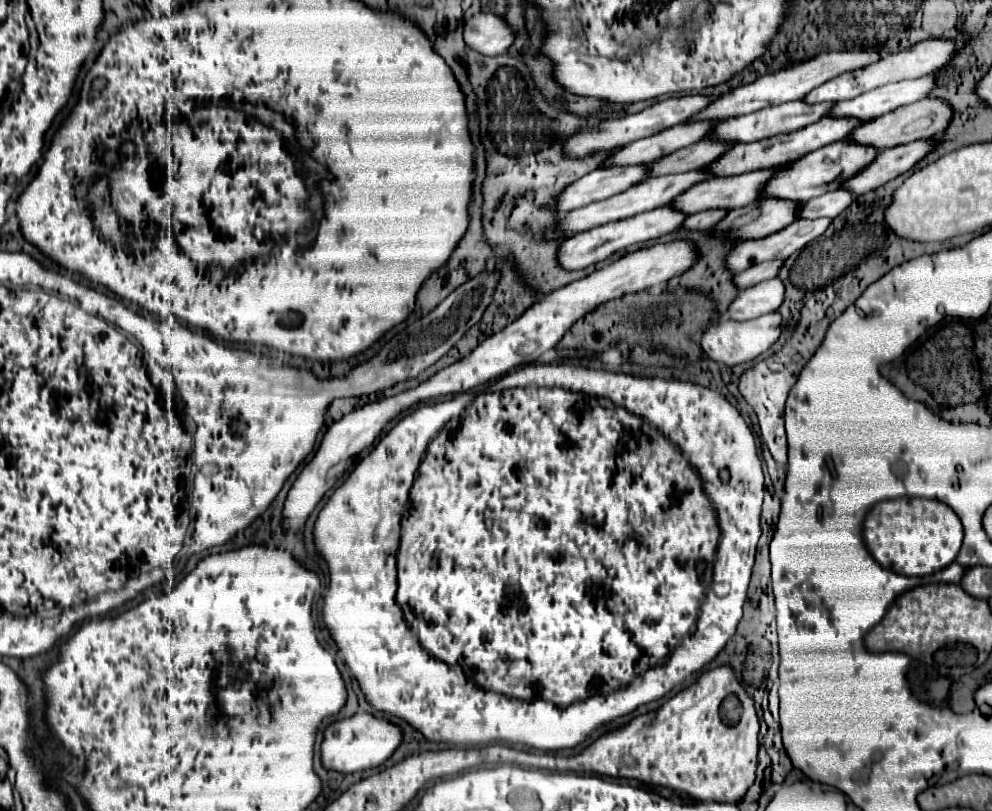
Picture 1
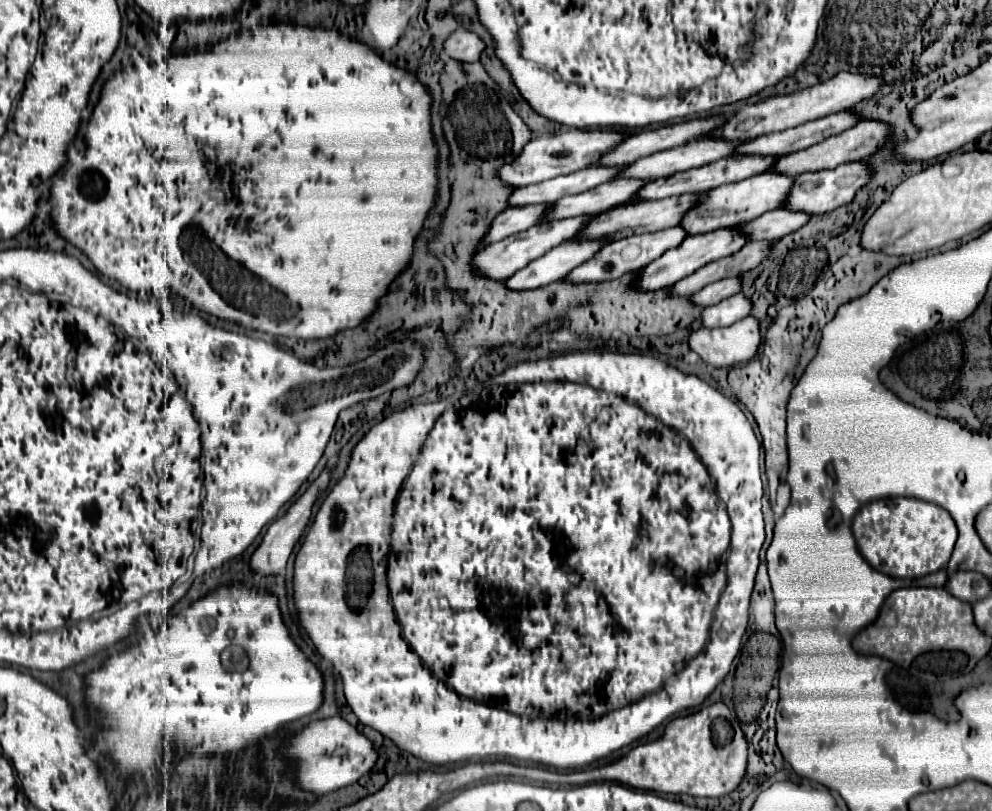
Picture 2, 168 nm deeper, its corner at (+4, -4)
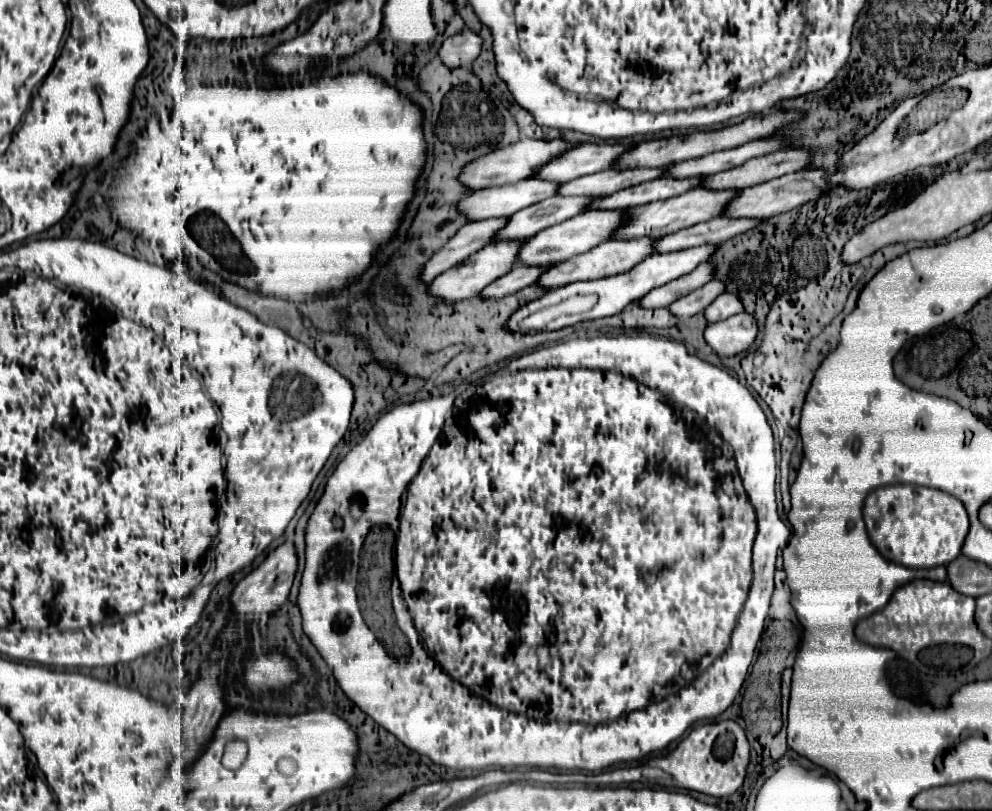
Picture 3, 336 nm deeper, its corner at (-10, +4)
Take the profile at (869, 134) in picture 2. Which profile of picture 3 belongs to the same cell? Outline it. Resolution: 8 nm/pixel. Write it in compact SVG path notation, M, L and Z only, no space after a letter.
M786 149L778 153L770 153L764 157L748 159L744 165L716 173L708 177L702 185L708 189L746 189L752 185L766 183L770 179L782 177L786 173L802 171L810 165L812 151L810 149Z

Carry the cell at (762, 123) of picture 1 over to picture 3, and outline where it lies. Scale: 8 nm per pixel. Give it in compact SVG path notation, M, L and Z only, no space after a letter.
M668 167L660 169L606 169L600 173L584 175L574 181L560 185L560 195L612 195L620 189L628 189L632 185L652 181L662 177Z

